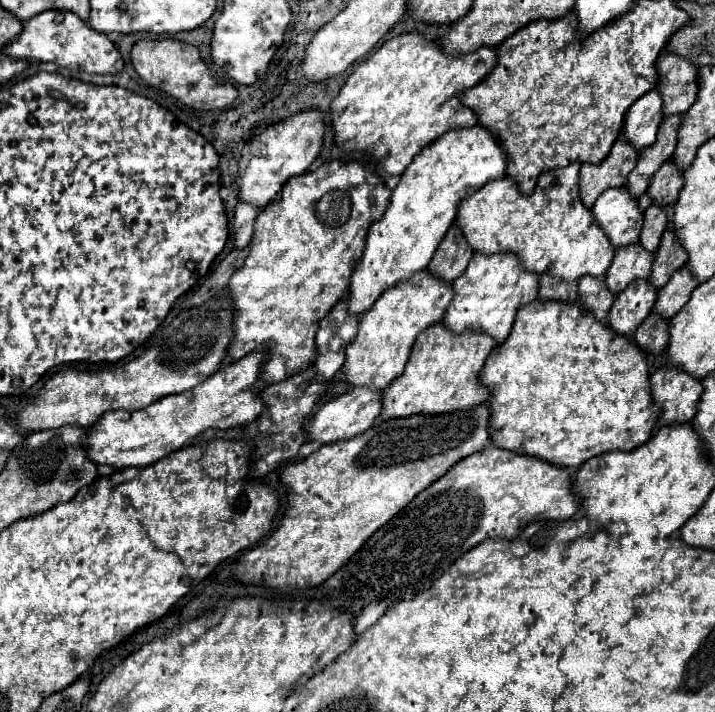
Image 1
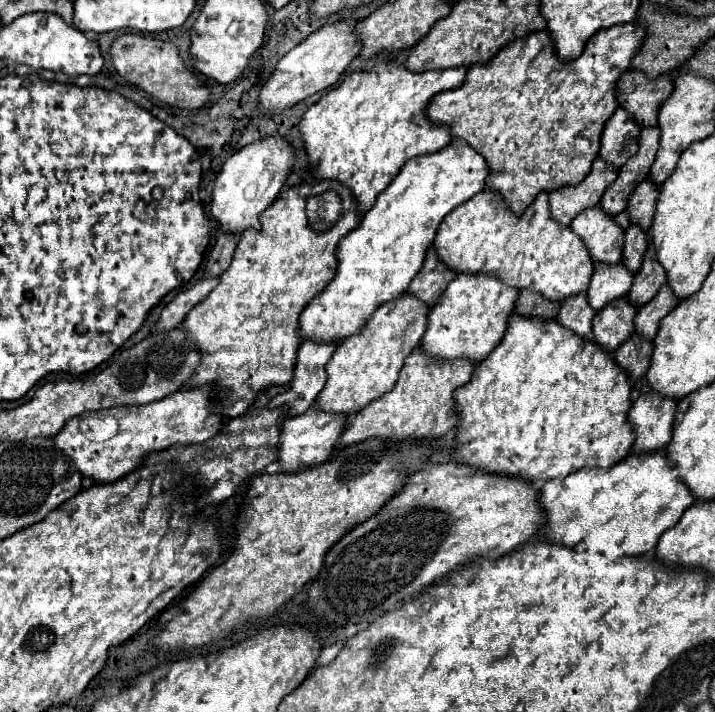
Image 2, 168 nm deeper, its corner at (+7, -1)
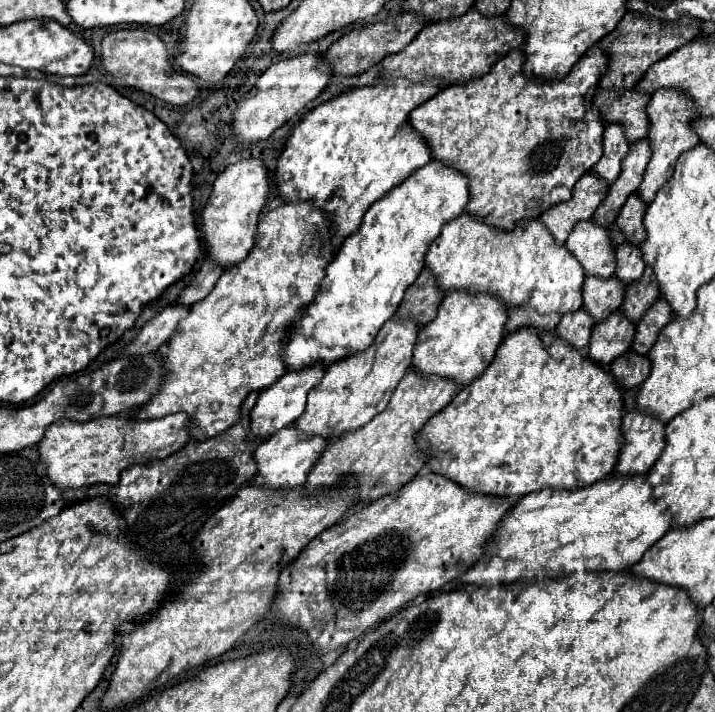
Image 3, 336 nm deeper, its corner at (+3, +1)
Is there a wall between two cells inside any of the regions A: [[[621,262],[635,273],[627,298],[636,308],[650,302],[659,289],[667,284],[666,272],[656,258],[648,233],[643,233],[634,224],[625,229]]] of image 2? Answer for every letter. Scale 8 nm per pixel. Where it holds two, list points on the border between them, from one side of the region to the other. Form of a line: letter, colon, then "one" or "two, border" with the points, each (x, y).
A: two, border (650, 243), (642, 259), (635, 274)

